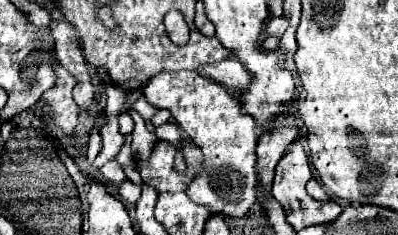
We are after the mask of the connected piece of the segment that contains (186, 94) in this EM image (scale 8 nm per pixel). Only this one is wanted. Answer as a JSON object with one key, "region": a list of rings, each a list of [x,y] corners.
{"region":[[[197,71],[179,73],[157,73],[143,89],[147,101],[157,109],[169,109],[171,117],[177,121],[179,129],[189,135],[189,139],[203,151],[203,171],[187,187],[187,195],[201,205],[211,207],[213,215],[241,217],[253,203],[255,195],[255,145],[257,131],[255,119],[245,115],[243,105],[235,101],[225,85],[199,75]]]}

